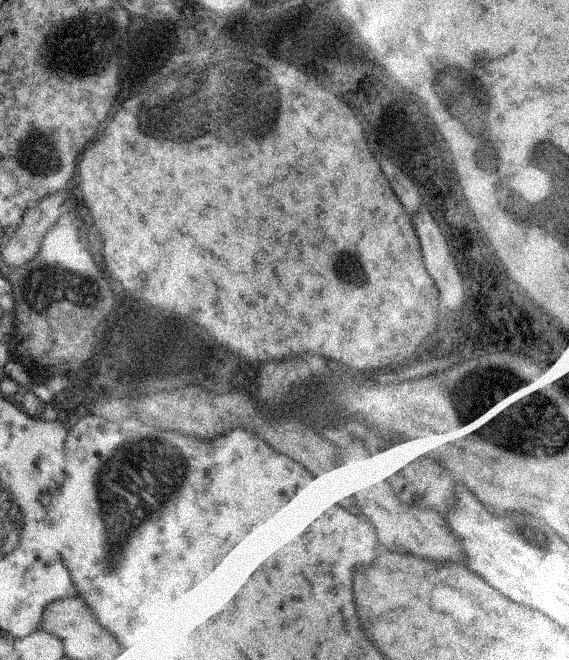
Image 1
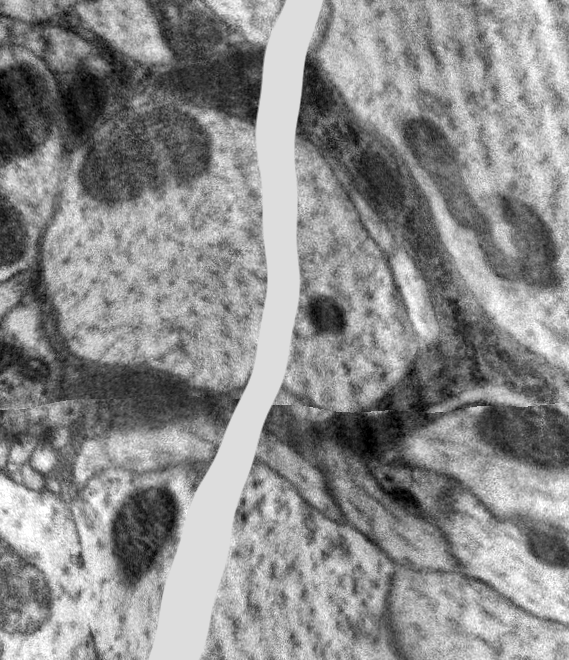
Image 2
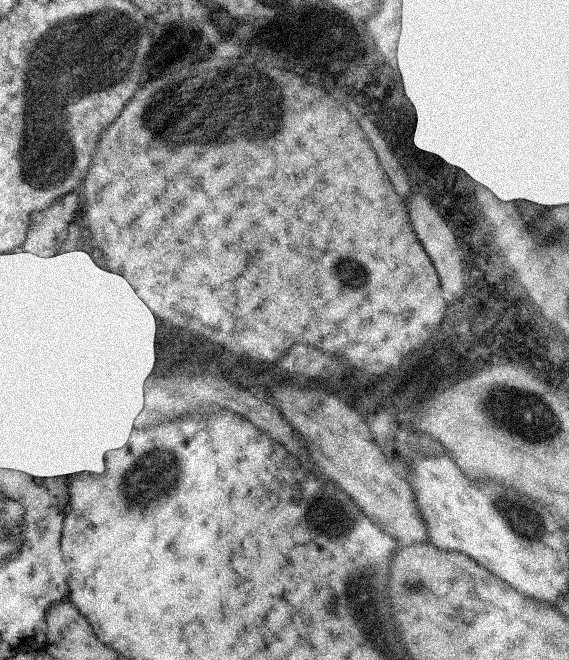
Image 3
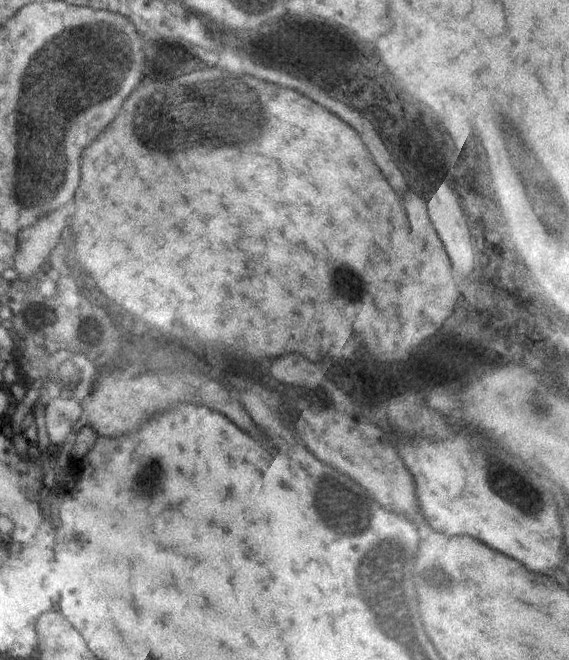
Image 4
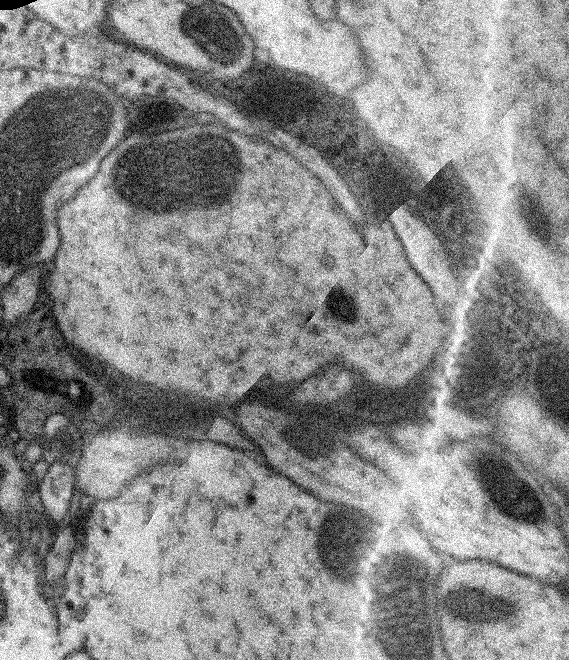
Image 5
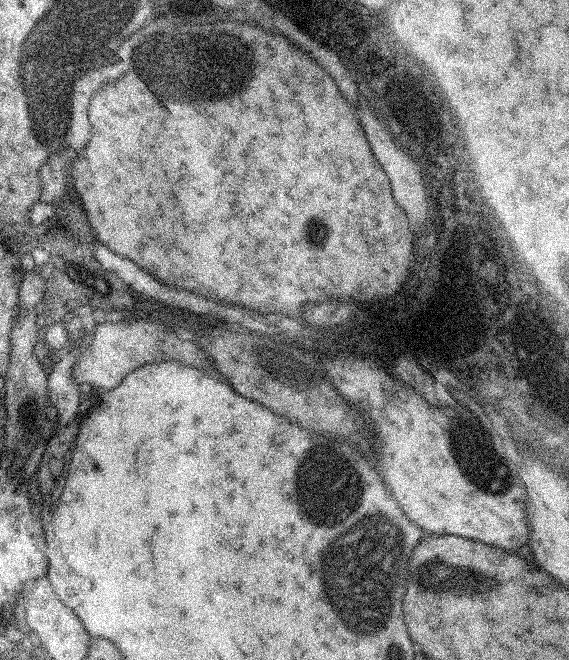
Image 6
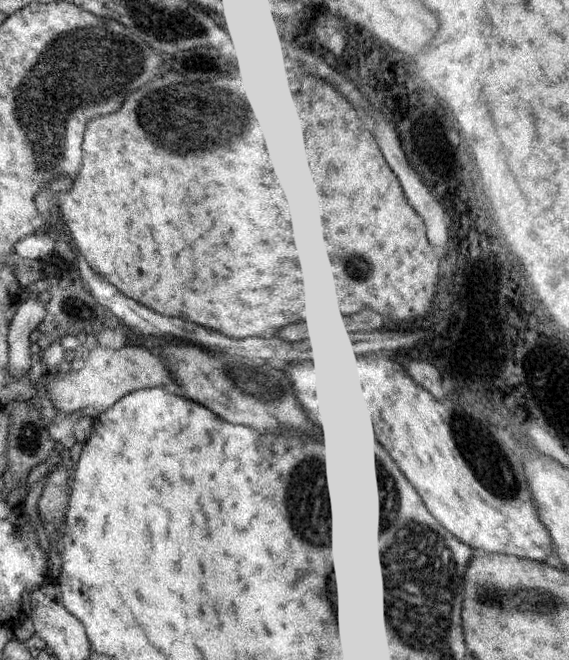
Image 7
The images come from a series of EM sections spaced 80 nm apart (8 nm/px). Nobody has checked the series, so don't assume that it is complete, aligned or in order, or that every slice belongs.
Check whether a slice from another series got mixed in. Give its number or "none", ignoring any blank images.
none

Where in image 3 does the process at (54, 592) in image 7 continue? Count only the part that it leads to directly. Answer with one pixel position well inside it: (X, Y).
(71, 642)

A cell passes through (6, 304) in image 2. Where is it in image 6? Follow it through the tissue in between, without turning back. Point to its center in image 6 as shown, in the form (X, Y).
(54, 178)

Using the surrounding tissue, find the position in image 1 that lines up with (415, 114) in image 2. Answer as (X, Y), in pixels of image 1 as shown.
(454, 66)

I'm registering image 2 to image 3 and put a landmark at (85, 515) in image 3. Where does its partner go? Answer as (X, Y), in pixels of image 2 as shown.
(96, 571)

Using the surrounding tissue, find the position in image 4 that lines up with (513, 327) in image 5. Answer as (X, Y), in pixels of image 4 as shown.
(517, 312)

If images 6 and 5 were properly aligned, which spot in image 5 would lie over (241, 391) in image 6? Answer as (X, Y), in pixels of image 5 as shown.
(259, 460)

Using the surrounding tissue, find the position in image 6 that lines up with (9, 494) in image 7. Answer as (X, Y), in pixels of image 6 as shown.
(5, 476)

